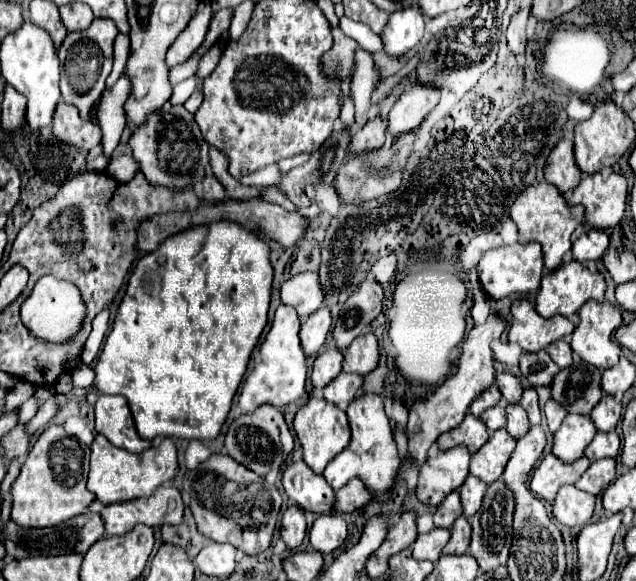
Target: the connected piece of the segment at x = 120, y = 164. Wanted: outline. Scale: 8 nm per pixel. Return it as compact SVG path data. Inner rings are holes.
M122 155L122 157L112 159L112 161L108 163L106 171L108 171L116 181L130 181L130 179L136 175L136 171L138 171L136 165L138 165L138 163L134 161L134 157Z

